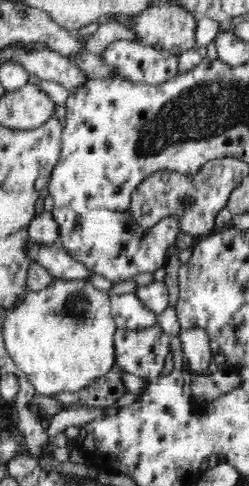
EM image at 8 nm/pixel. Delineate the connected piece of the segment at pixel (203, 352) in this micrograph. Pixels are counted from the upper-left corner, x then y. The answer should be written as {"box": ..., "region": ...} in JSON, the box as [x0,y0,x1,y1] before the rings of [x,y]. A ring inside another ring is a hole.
{"box":[179,327,213,374],"region":[[[202,327],[181,328],[179,337],[184,350],[186,370],[194,374],[207,373],[213,356],[210,354],[210,336]]]}

